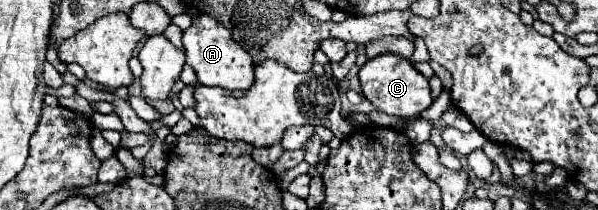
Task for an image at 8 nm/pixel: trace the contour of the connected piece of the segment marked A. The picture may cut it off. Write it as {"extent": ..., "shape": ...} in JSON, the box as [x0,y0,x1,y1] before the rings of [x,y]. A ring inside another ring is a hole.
{"extent":[184,16,254,90],"shape":[[[196,16],[192,26],[184,32],[186,62],[194,68],[196,78],[204,86],[220,86],[226,90],[248,90],[254,84],[254,62],[252,56],[232,38],[228,28],[224,28],[212,16]]]}

